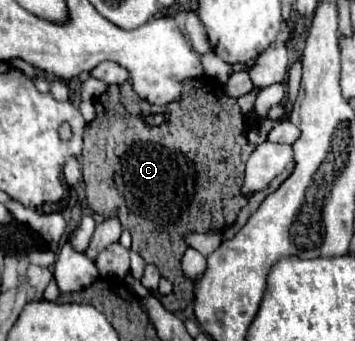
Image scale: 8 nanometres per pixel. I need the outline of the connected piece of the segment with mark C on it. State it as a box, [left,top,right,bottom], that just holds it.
[81,78,255,308]

